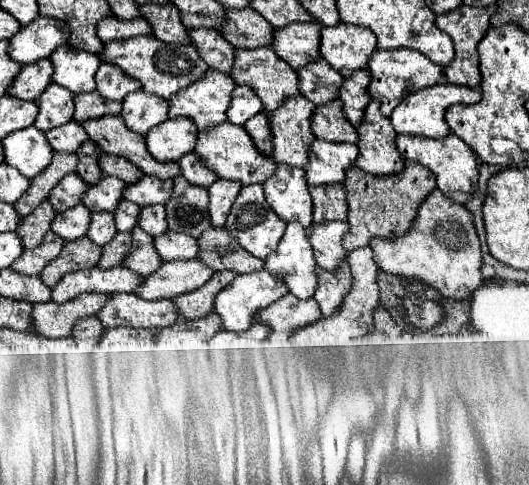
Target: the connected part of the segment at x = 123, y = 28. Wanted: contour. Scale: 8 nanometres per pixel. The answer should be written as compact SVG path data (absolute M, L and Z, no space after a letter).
M105 17L97 23L97 37L107 43L107 41L117 41L117 39L129 39L137 35L151 35L151 27L145 19L117 19L117 17Z

